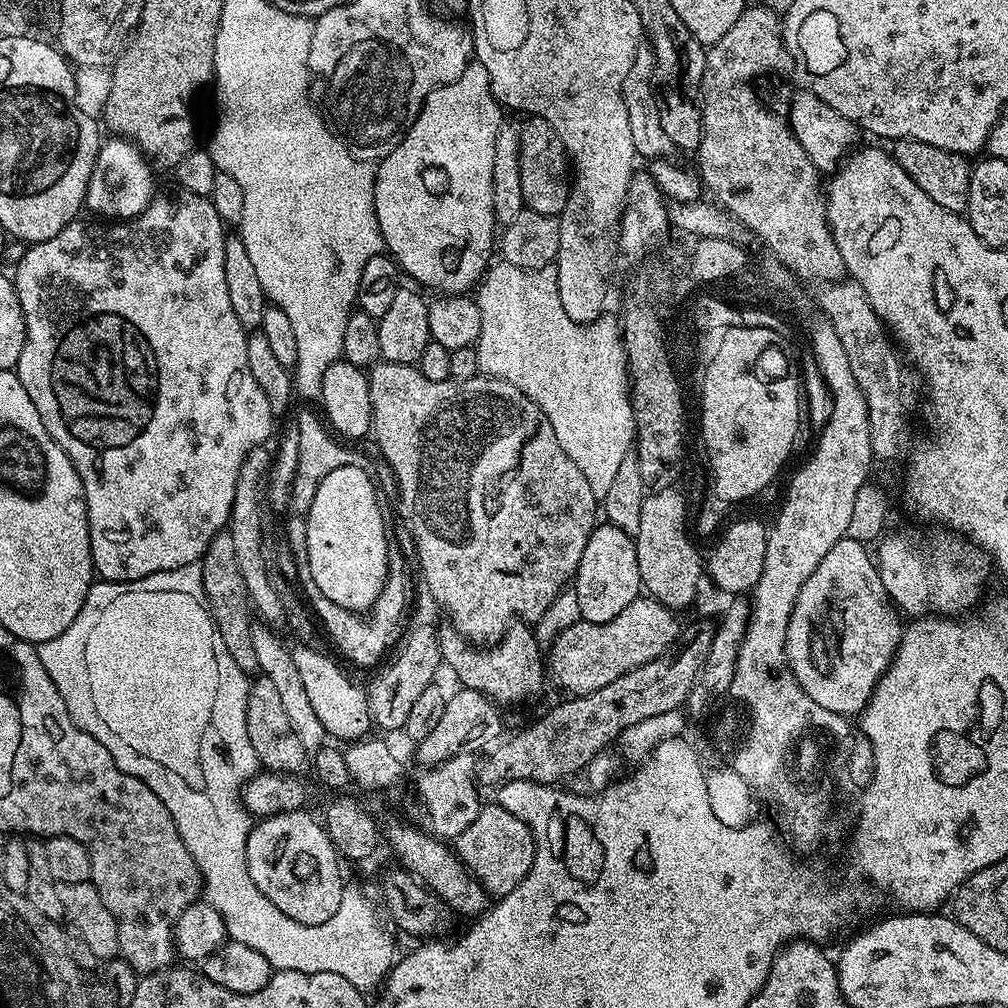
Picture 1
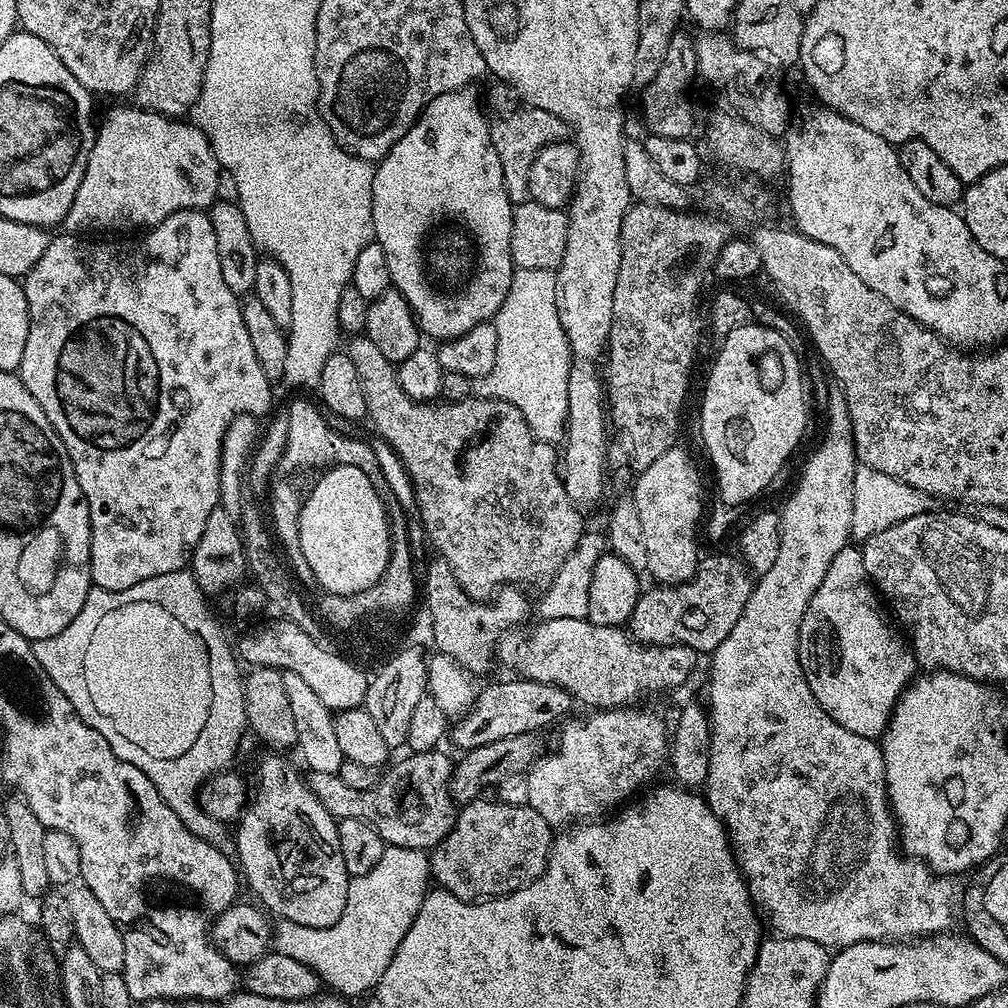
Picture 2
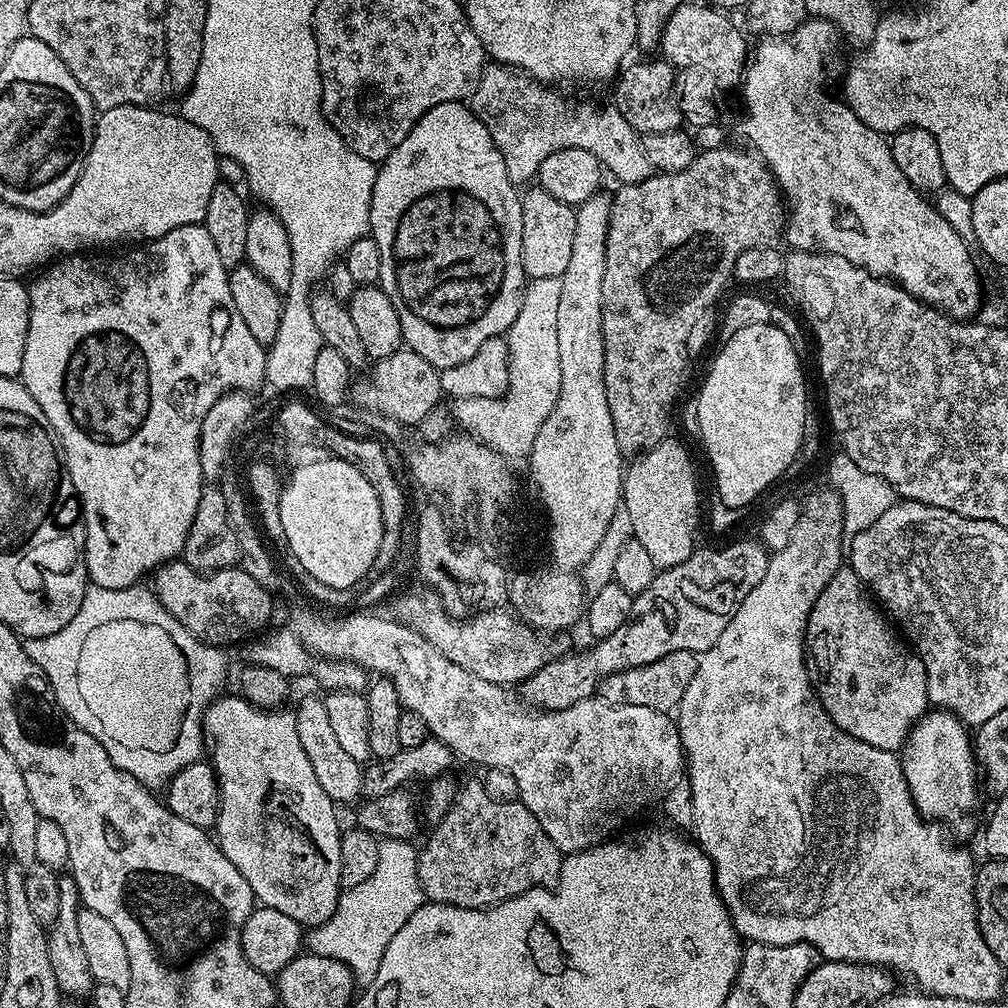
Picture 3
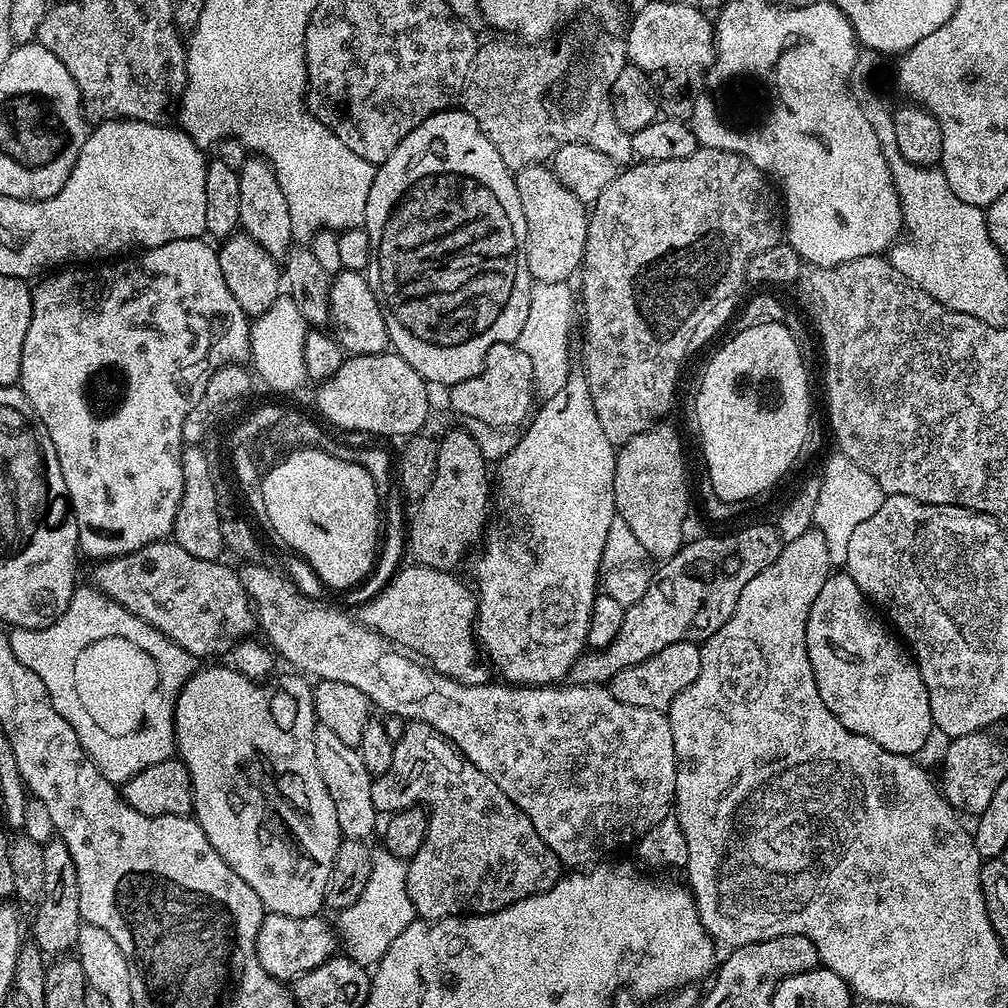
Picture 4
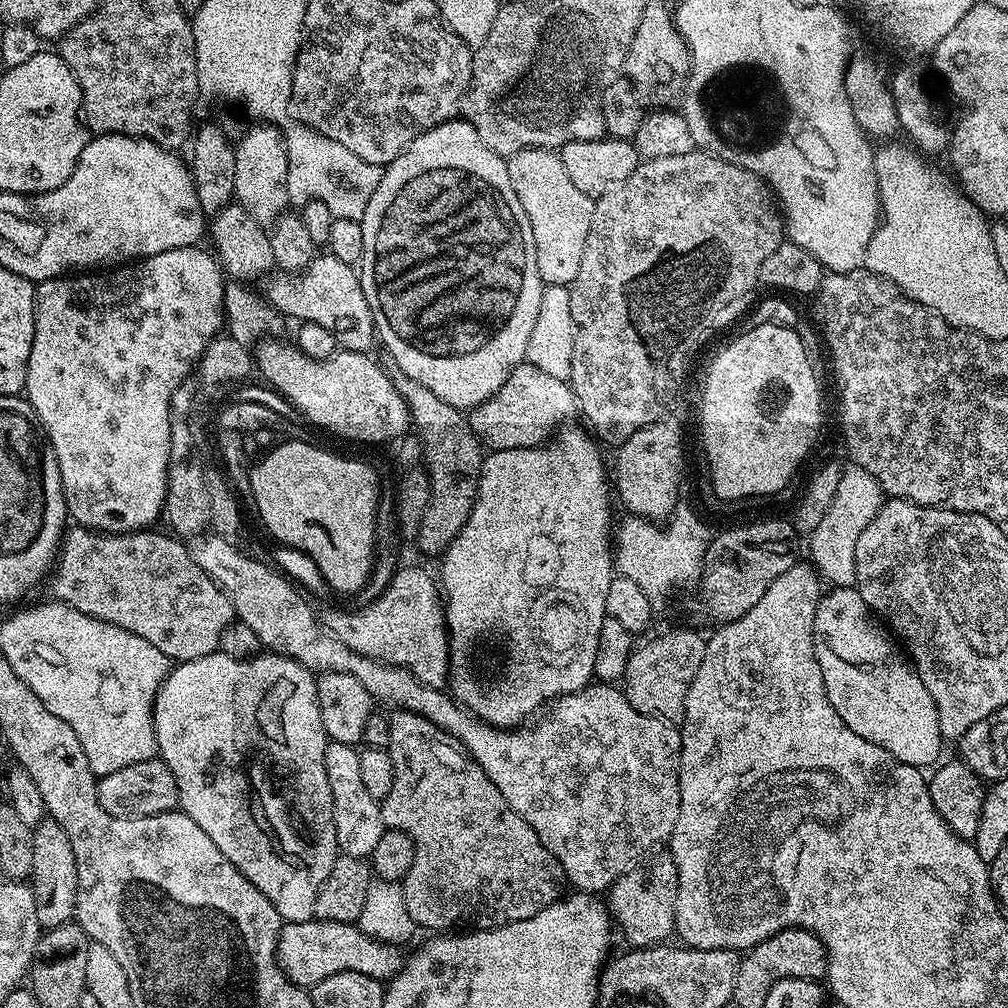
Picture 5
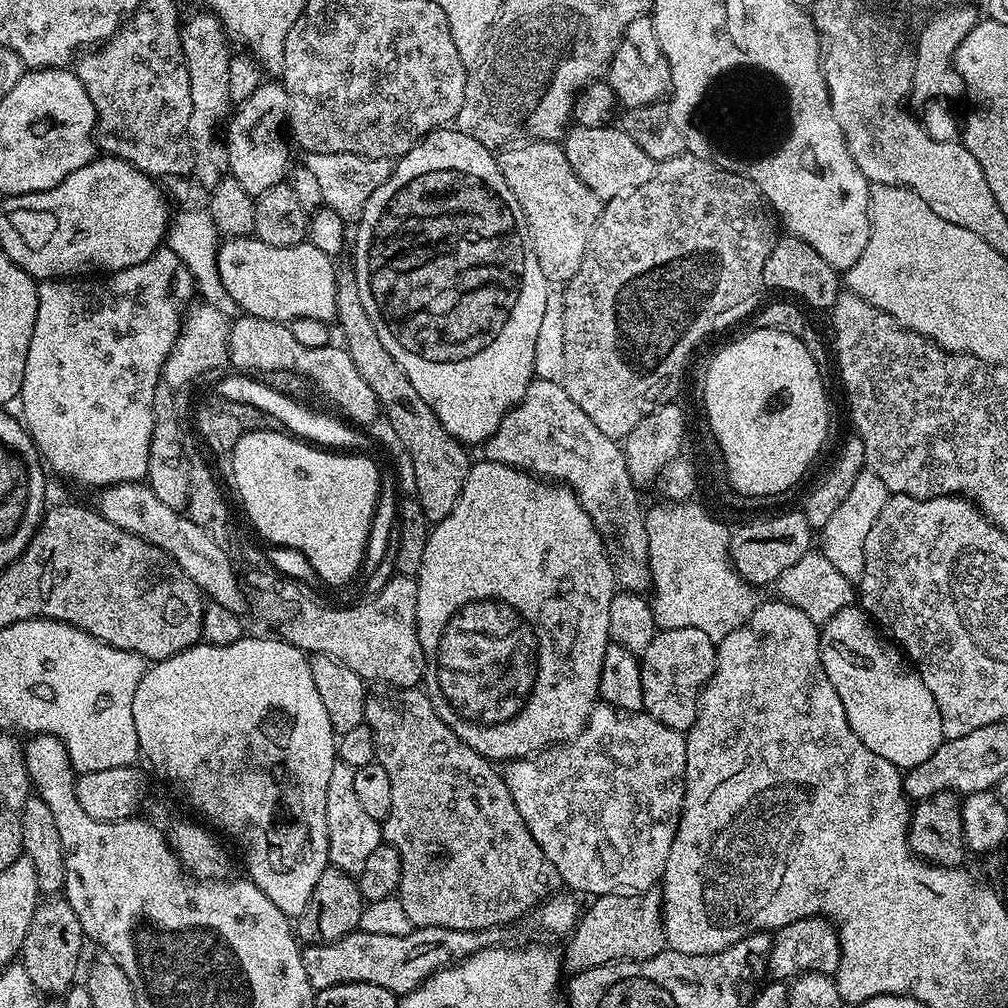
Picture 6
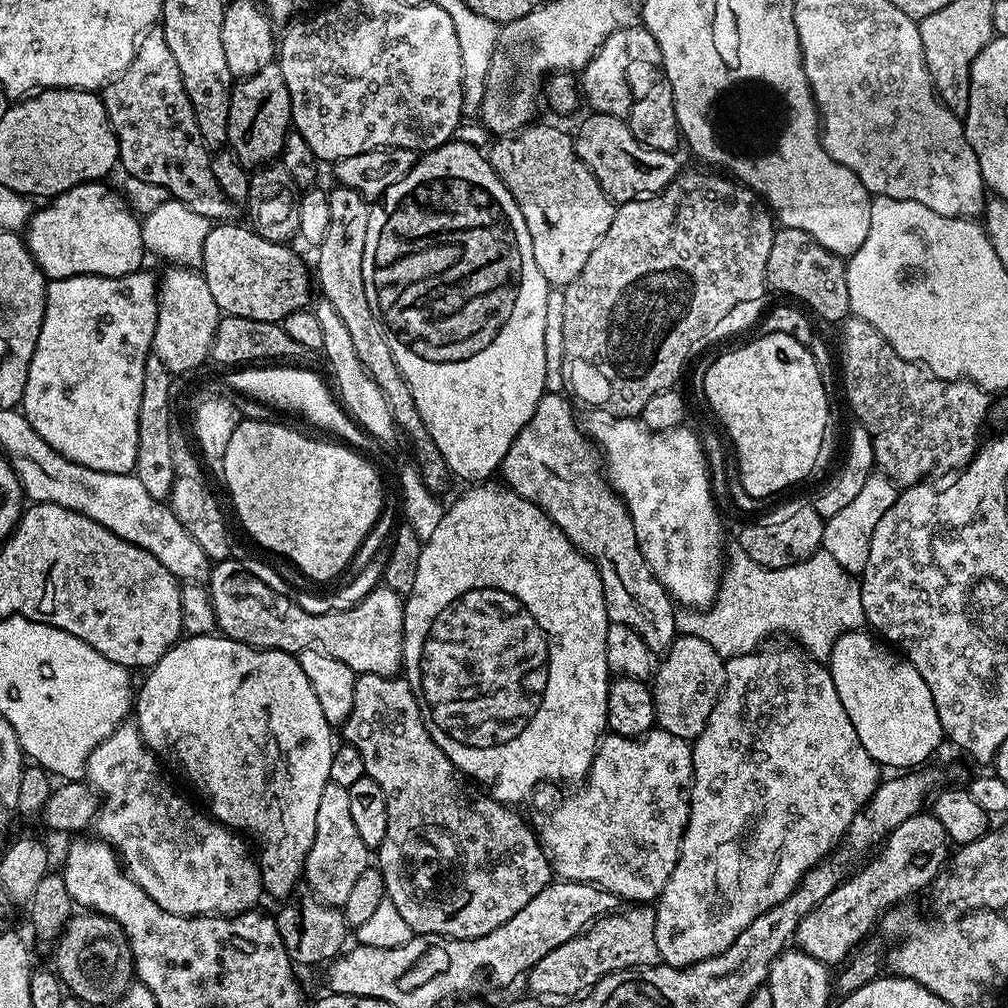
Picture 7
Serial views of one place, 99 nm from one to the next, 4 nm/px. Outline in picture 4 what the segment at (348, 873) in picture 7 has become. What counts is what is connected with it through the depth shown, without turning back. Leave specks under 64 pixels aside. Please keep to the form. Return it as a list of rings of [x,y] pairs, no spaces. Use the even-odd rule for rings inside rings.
[[[317,723],[314,749],[319,773],[322,774],[322,779],[326,782],[326,789],[329,790],[330,796],[334,800],[334,810],[338,814],[341,837],[367,841],[368,835],[376,828],[378,813],[372,797],[374,777],[366,770],[359,747],[346,746],[346,742],[340,741],[333,732],[326,730],[326,726]]]

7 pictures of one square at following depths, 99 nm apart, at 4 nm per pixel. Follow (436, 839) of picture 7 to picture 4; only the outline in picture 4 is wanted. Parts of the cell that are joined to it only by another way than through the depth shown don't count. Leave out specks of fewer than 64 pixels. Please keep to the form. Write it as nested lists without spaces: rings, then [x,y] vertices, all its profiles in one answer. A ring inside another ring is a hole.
[[[420,720],[405,727],[400,740],[395,741],[394,762],[386,774],[375,777],[372,797],[377,813],[393,814],[404,808],[419,806],[428,815],[425,842],[408,864],[408,893],[417,917],[426,921],[447,916],[481,916],[502,910],[528,896],[543,896],[557,884],[562,875],[560,859],[538,838],[534,822],[518,810],[502,790],[478,766],[465,760],[442,734]]]

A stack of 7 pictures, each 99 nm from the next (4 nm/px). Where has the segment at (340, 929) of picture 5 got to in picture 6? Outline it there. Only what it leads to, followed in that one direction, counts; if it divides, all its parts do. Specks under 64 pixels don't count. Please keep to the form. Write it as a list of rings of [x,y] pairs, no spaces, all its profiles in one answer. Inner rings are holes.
[[[413,927],[410,934],[370,934],[355,931],[329,944],[309,944],[302,951],[302,966],[306,966],[306,978],[317,990],[338,986],[346,982],[370,982],[390,990],[397,998],[413,992],[426,978],[439,968],[465,960],[483,948],[501,943],[500,928],[487,932],[467,932],[449,928]]]

